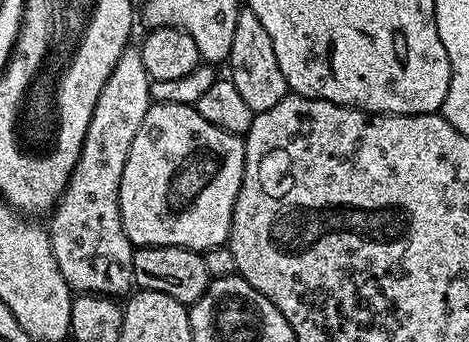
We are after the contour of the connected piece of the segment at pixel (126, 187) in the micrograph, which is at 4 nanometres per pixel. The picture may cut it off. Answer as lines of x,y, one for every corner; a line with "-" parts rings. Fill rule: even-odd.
151,103
148,114
144,114
144,122
140,122
140,130
136,130
136,138
132,138
132,146
128,150
128,162
124,162
124,174
120,178
120,218
122,219
122,225
124,226
124,234
130,240
131,244
138,248
149,248
156,244
171,244
177,248
191,248
194,252
200,252
203,254
209,253
209,248
218,248
227,243
230,238
230,223
232,222
232,210
234,209
234,203
236,202
236,194
240,190
240,182
244,178
244,158
246,157
246,142
245,139
236,134
232,134
228,130
220,130
216,126
212,126
212,122
208,122
201,114
199,114
197,107
189,104
156,104

